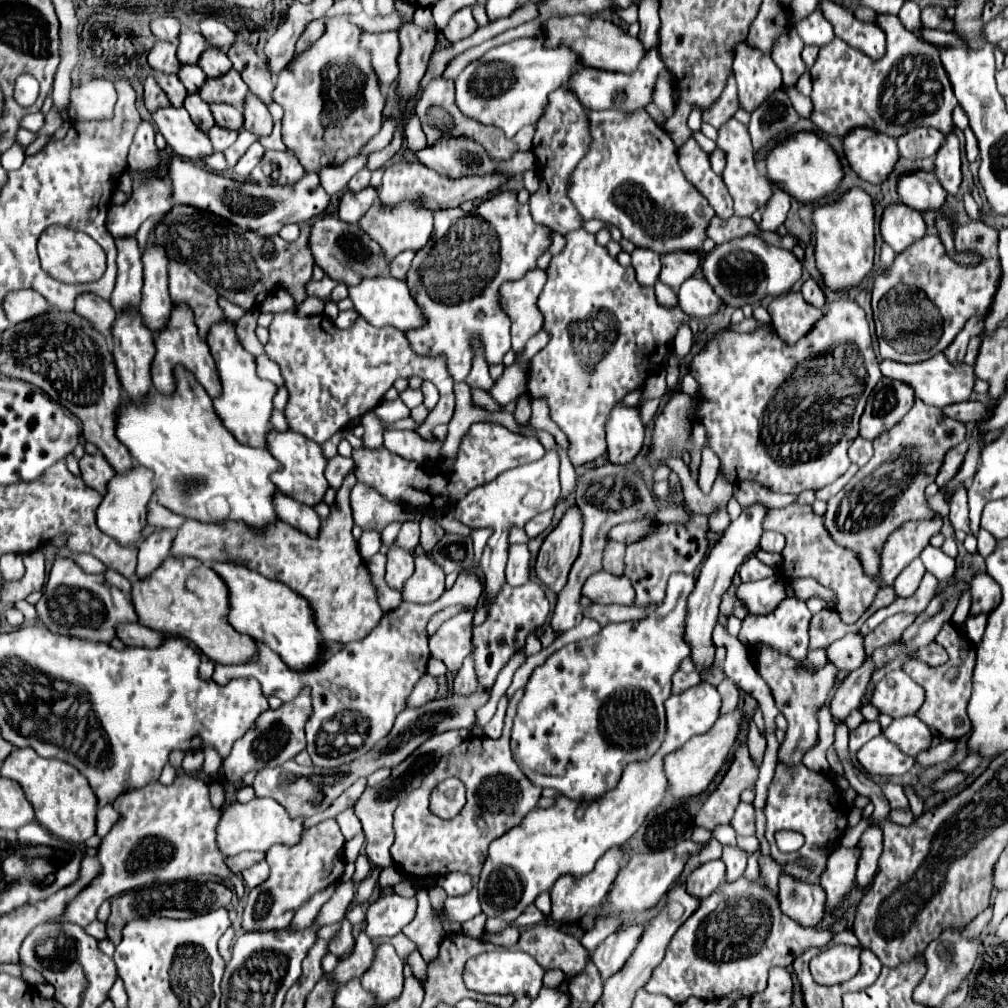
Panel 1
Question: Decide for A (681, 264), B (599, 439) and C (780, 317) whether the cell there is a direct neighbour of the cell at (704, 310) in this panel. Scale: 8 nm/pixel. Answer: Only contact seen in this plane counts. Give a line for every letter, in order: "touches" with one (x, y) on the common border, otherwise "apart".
A: touches (685, 280)
B: touches (684, 311)
C: apart

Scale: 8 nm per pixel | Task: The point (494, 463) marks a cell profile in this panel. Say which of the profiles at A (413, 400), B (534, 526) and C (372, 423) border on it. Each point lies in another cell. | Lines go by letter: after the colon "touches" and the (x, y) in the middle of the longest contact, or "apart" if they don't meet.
A: apart
B: apart
C: touches (372, 450)

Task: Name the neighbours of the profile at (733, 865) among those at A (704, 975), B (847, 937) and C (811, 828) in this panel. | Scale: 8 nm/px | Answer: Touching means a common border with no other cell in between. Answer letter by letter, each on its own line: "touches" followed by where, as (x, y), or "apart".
A: touches (735, 880)
B: apart
C: apart

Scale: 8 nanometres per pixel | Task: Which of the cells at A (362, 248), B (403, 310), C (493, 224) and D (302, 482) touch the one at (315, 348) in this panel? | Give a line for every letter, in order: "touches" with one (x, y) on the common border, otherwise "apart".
A: apart
B: touches (381, 326)
C: touches (429, 357)
D: touches (304, 436)

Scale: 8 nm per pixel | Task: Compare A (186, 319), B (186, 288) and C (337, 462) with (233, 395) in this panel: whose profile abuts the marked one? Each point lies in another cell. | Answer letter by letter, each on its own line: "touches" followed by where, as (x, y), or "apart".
A: touches (215, 367)
B: touches (211, 325)
C: apart

